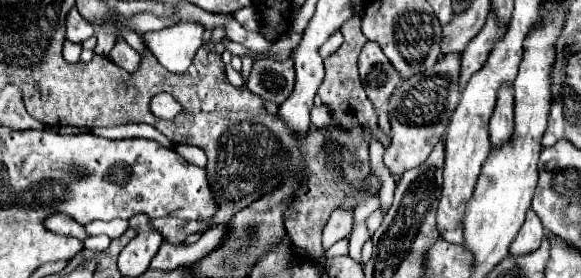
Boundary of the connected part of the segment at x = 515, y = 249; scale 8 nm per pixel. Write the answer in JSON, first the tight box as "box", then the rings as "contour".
{"box":[510,209,544,255],"contour":[[[530,209],[526,213],[526,221],[524,221],[522,229],[518,231],[516,239],[510,245],[510,253],[524,255],[526,251],[534,251],[540,245],[542,237],[544,237],[544,225],[542,225],[540,217]]]}

